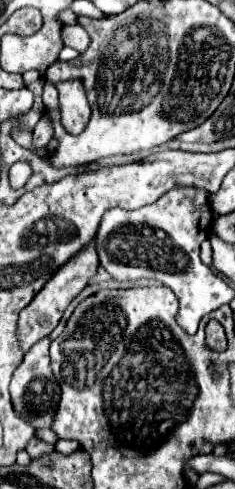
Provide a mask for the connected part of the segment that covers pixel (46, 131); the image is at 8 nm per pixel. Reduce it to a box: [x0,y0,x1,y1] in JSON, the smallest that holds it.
[32,113,54,147]

